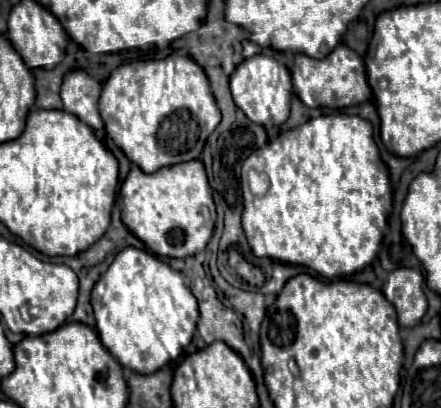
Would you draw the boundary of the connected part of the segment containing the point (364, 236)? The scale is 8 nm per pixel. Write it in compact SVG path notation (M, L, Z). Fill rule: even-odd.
M322 115L308 123L280 133L262 149L256 149L242 163L242 227L256 257L270 257L280 263L306 265L324 279L352 275L370 265L378 253L386 219L392 209L388 167L380 159L372 139L372 125L356 115ZM250 170L262 171L270 179L266 195L256 197L248 187Z

